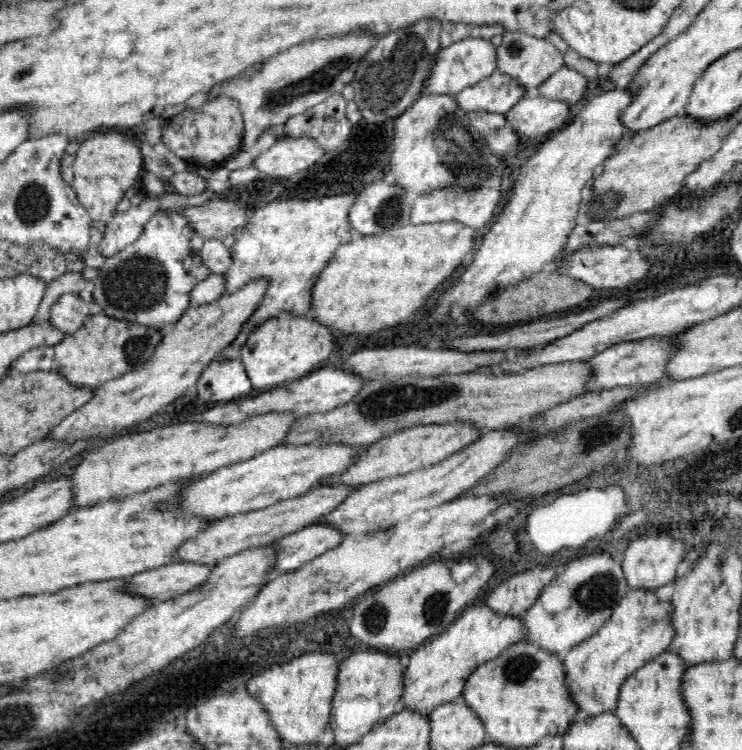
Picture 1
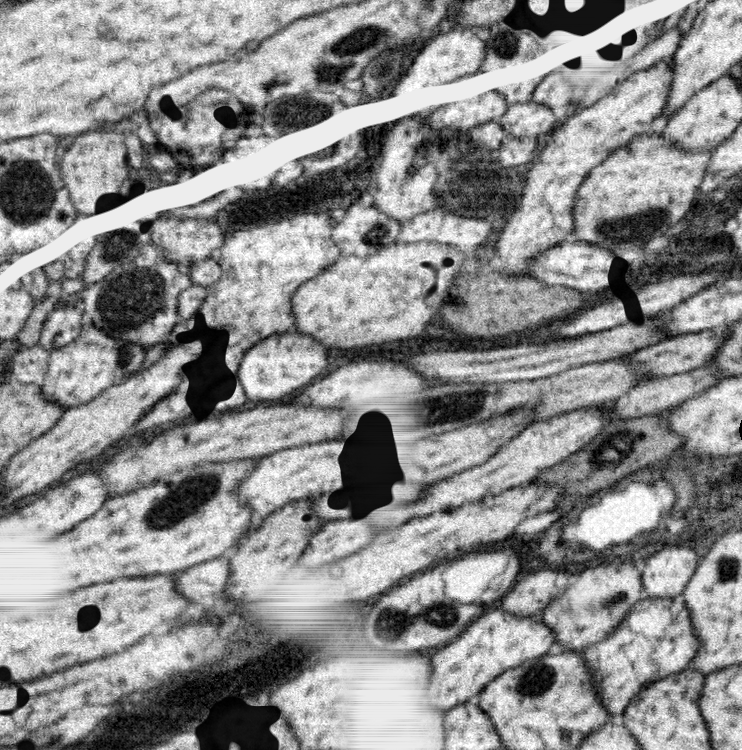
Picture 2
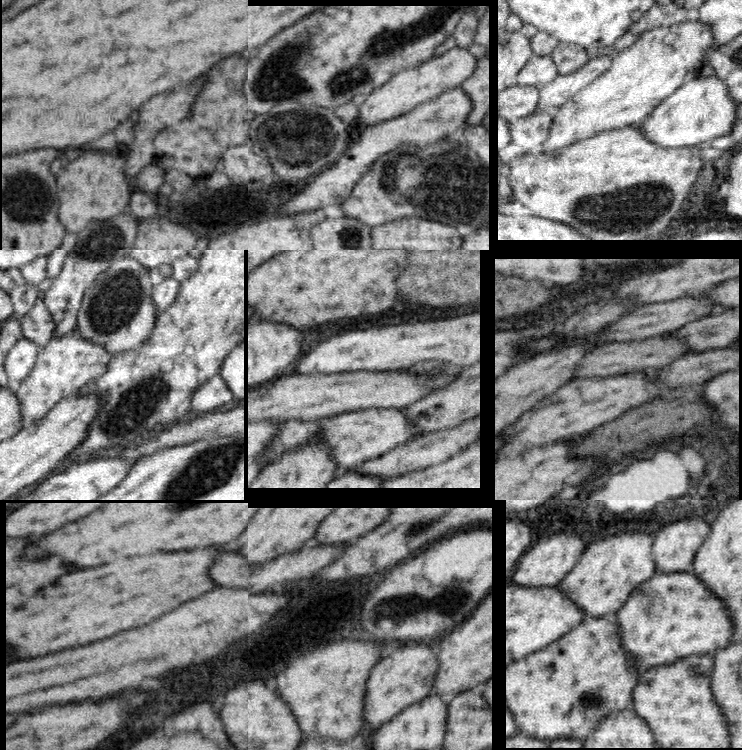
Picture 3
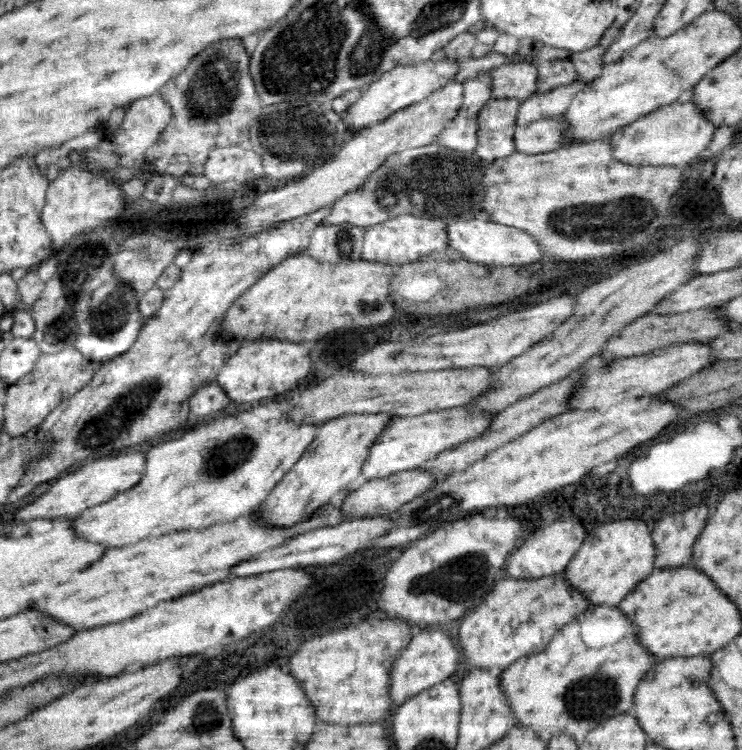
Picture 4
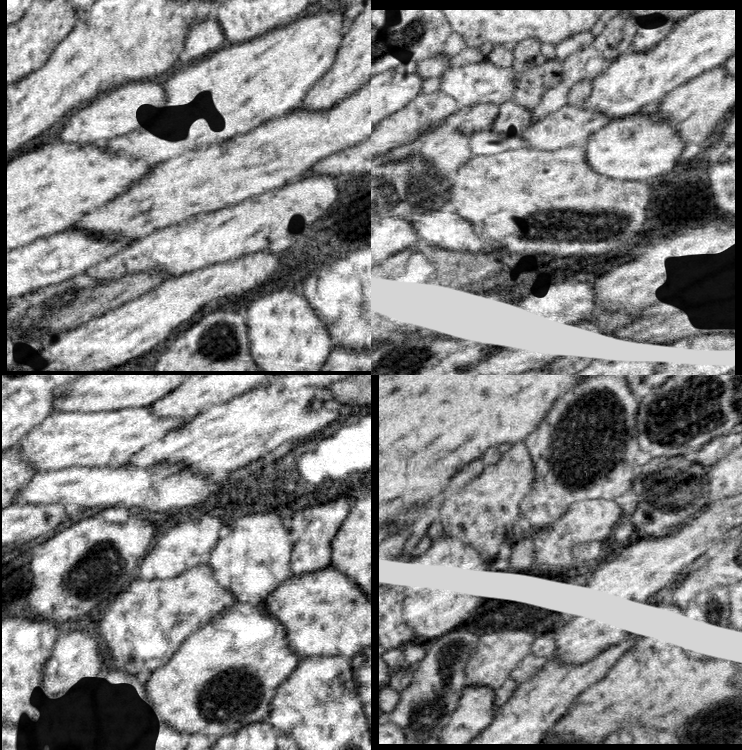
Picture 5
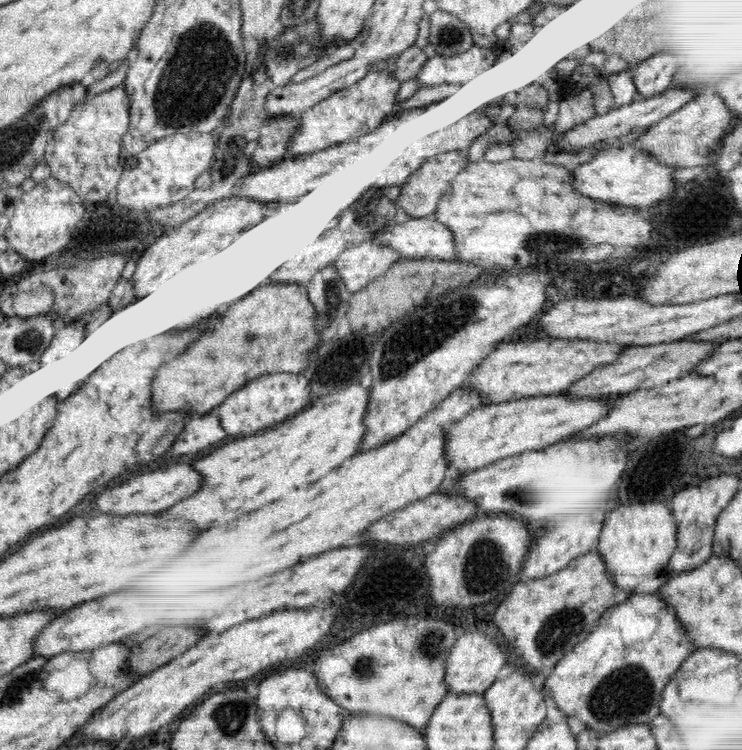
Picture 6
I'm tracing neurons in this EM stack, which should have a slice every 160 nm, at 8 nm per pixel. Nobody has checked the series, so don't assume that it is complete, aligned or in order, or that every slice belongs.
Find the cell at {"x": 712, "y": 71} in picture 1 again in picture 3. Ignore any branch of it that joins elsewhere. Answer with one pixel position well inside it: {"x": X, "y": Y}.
{"x": 700, "y": 110}

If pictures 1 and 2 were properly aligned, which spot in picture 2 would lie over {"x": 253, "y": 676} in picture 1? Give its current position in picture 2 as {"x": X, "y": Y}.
{"x": 260, "y": 692}

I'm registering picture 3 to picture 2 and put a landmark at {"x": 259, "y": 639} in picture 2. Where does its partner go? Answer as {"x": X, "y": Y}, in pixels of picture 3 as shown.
{"x": 250, "y": 632}

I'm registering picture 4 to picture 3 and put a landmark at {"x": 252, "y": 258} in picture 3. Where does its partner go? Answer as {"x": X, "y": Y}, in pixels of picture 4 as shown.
{"x": 267, "y": 271}

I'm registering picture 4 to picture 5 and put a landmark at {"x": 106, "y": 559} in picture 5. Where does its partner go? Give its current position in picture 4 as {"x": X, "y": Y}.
{"x": 477, "y": 551}

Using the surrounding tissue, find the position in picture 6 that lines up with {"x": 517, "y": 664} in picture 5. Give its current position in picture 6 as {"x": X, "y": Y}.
{"x": 132, "y": 273}

